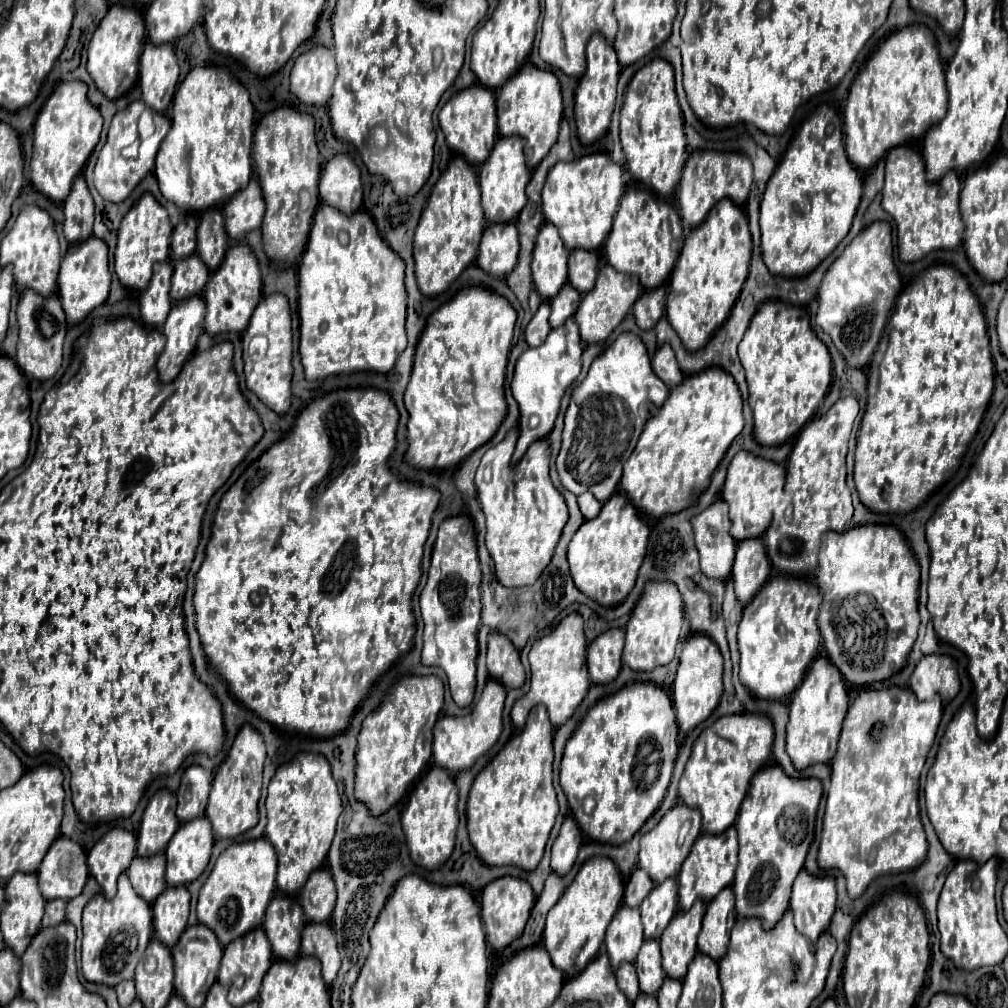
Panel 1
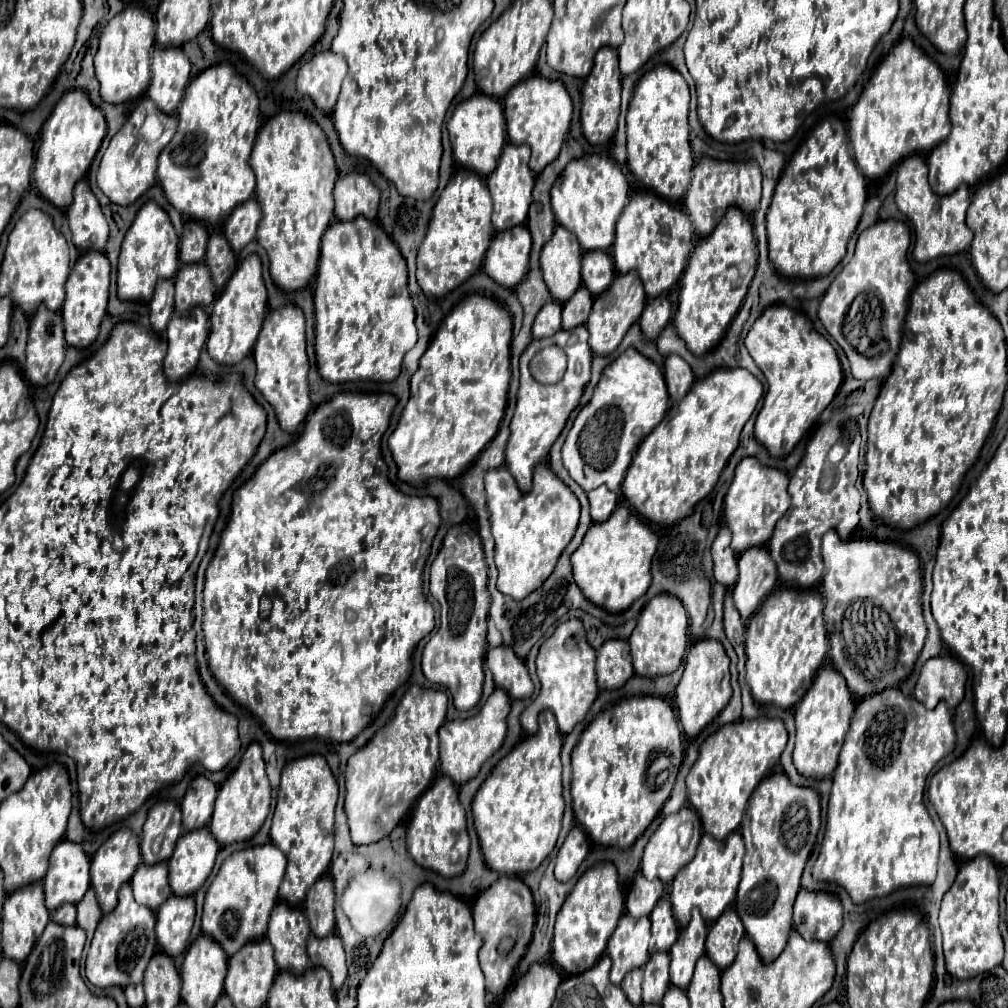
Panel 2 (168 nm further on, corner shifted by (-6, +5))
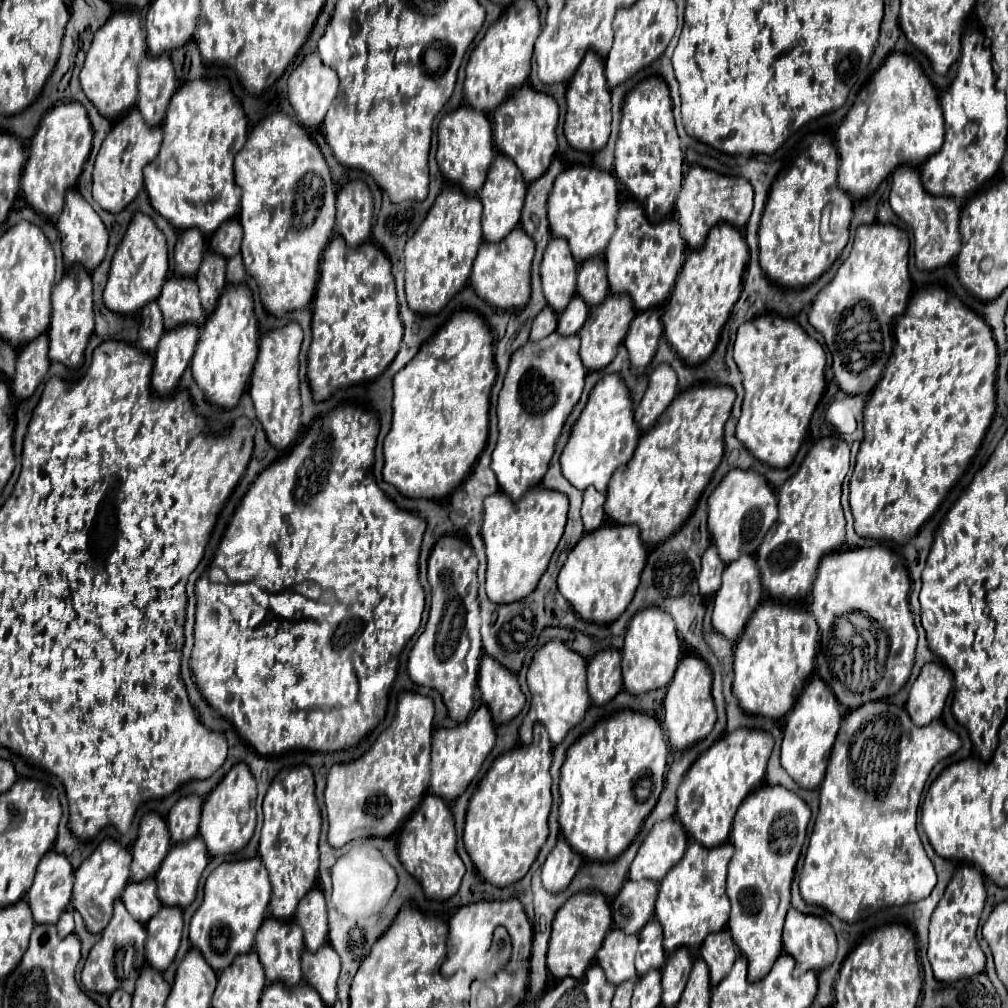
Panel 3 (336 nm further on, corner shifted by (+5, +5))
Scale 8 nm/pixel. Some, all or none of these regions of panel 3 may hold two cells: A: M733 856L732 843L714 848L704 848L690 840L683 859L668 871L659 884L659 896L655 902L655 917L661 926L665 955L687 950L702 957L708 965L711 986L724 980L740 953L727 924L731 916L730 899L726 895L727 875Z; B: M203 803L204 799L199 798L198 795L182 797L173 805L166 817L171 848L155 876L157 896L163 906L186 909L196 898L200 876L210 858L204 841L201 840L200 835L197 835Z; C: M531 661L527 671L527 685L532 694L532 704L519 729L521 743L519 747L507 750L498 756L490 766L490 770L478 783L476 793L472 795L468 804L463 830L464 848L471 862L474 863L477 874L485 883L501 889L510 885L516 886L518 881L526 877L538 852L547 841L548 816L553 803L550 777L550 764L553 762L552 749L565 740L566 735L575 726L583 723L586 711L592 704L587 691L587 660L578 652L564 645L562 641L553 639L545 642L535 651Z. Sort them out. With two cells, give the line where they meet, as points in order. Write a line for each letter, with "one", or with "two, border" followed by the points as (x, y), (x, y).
A: two, border (726, 929), (712, 932), (702, 942), (697, 954)
B: two, border (197, 835), (185, 842), (171, 845)
C: two, border (520, 744), (528, 744), (531, 741), (532, 728), (539, 722), (545, 728), (553, 746)

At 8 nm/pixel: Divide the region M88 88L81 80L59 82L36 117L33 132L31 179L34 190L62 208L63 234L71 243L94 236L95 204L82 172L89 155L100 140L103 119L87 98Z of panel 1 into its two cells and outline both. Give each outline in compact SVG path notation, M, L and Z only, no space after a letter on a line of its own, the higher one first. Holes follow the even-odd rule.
M81 80L59 82L36 117L33 132L31 179L34 190L59 206L69 196L73 180L84 171L93 149L100 140L103 119L99 109L87 98L88 88Z
M84 175L73 180L69 196L60 207L63 212L63 234L71 243L81 243L94 236L95 204Z

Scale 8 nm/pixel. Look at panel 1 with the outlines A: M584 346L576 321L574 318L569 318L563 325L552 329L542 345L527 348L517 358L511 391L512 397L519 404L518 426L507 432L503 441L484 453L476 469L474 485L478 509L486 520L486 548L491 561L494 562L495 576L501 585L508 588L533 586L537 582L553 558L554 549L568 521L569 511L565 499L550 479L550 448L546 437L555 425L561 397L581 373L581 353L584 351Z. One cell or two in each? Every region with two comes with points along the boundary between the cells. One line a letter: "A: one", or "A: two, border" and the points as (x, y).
A: two, border (517, 427), (518, 433), (510, 459), (512, 465), (535, 440), (545, 439)

